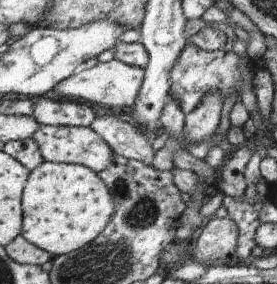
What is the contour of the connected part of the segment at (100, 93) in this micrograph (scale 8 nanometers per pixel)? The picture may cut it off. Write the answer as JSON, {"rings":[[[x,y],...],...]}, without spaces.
{"rings":[[[112,59],[108,62],[99,62],[93,68],[81,68],[76,70],[68,78],[57,84],[53,90],[60,98],[80,100],[93,106],[104,106],[110,108],[111,112],[119,113],[128,110],[142,88],[142,82],[146,76],[146,67],[131,66],[121,60]]]}

